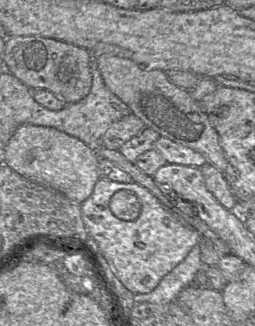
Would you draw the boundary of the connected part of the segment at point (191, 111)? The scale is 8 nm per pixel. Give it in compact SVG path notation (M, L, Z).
M110 54L92 56L96 58L98 69L107 88L121 99L146 127L153 129L162 137L201 153L207 163L224 174L229 185L236 180L237 170L228 162L217 131L199 103L187 90L173 84L168 74L162 70L147 70L130 59Z

